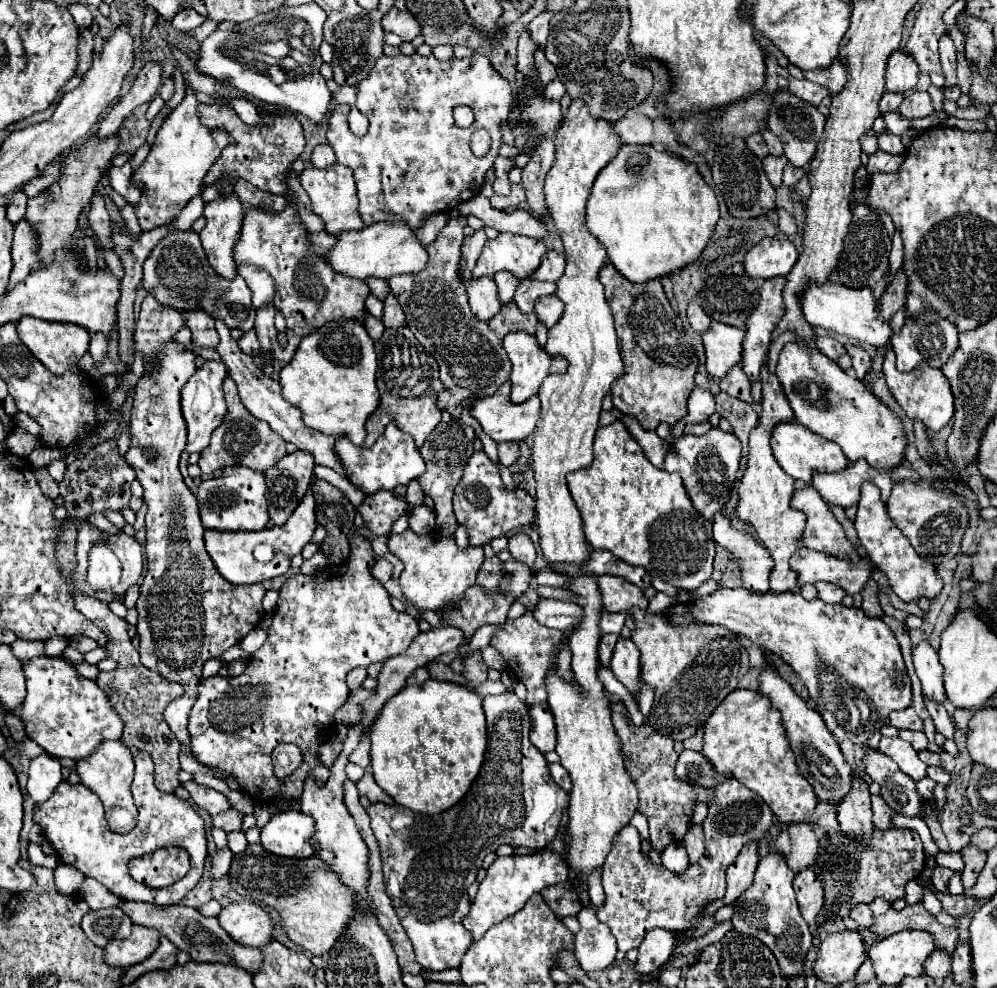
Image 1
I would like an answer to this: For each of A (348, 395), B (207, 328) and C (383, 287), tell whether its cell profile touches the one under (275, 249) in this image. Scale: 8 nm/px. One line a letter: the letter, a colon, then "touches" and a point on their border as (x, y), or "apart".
A: touches (319, 328)
B: apart
C: touches (367, 286)

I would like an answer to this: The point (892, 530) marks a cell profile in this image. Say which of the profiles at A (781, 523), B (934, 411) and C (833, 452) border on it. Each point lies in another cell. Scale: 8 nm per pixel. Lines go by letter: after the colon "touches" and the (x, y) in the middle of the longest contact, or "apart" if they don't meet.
A: apart
B: apart
C: apart

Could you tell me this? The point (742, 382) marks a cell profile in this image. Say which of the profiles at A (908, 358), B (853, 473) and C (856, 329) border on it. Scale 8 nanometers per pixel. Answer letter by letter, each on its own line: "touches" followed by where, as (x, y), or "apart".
A: apart
B: apart
C: apart

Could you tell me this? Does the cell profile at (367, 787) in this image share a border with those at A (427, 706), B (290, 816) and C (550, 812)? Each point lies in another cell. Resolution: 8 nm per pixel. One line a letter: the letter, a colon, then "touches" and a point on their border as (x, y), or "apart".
A: touches (381, 787)
B: apart
C: touches (384, 802)

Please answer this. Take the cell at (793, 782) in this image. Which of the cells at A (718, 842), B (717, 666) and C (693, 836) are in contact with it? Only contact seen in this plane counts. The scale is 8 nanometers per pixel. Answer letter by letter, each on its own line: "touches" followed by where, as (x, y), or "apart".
A: touches (755, 793)
B: touches (717, 706)
C: apart

